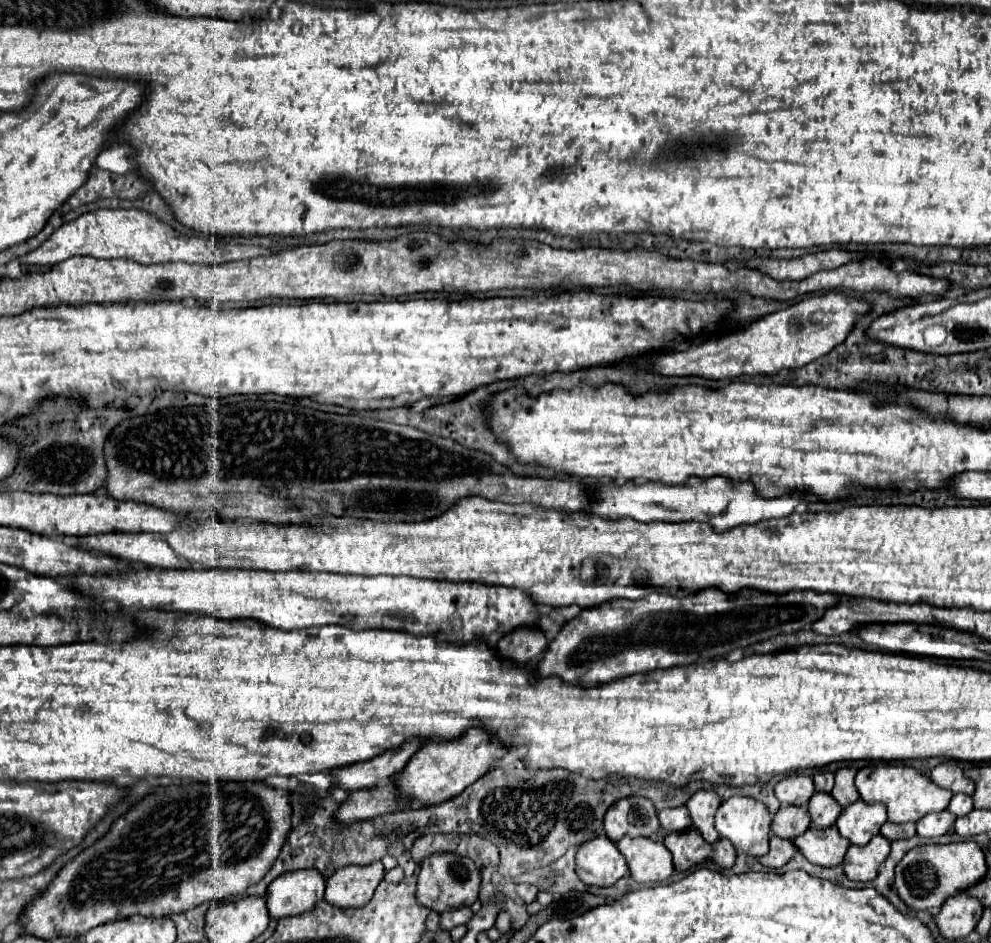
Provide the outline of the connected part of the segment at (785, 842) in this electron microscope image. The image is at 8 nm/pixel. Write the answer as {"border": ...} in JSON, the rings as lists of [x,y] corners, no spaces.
{"border":[[[772,837],[770,839],[770,851],[762,857],[758,857],[758,861],[766,867],[774,867],[780,869],[784,863],[790,861],[790,857],[796,853],[796,847],[792,845],[790,839],[780,839],[780,837]]]}

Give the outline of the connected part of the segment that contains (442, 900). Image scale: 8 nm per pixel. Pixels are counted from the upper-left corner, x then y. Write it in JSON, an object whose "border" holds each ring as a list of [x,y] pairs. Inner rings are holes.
{"border":[[[436,853],[420,863],[416,899],[420,905],[436,913],[452,911],[464,905],[470,907],[478,899],[478,889],[480,889],[480,871],[468,857],[460,857],[456,853]]]}

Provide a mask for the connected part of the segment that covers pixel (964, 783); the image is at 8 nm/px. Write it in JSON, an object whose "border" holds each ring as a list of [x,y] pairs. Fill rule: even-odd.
{"border":[[[946,761],[938,767],[934,767],[930,777],[936,785],[940,785],[940,787],[952,791],[952,793],[964,793],[964,795],[974,793],[974,781],[964,777],[962,769],[954,761]]]}

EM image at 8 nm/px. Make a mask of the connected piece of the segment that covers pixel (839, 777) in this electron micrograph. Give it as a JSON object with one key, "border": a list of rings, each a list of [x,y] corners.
{"border":[[[842,767],[836,773],[836,785],[832,789],[832,797],[838,801],[840,807],[848,807],[850,803],[854,803],[860,797],[854,787],[854,777],[856,777],[854,767]]]}

